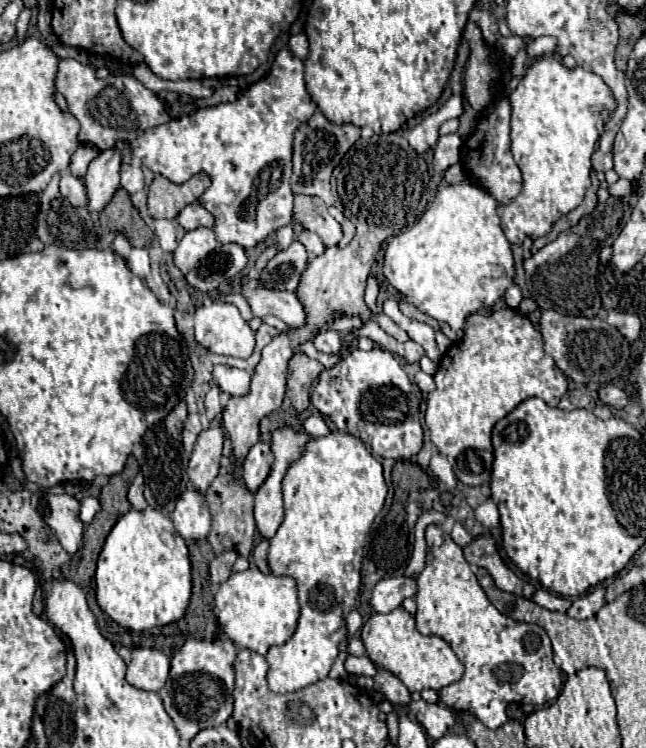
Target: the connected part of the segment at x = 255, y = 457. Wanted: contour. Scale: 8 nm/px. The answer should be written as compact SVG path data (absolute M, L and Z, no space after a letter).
M258 441L244 457L242 461L242 479L244 485L254 493L268 477L272 469L274 455L270 451L270 445L266 441Z

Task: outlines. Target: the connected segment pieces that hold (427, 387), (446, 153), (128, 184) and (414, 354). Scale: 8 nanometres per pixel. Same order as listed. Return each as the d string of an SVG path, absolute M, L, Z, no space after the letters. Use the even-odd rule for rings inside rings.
M418 371L416 373L416 377L414 377L414 381L416 381L416 385L420 387L420 391L426 395L426 393L430 393L430 391L434 391L434 379L432 379L432 375L426 375L424 371Z
M458 133L442 135L434 149L434 159L432 159L434 171L444 173L450 165L460 163L460 147L462 147L462 139L458 137Z
M128 163L122 165L120 175L122 175L122 187L130 195L144 189L144 173L142 173L142 169L138 165L128 165Z
M414 341L396 343L396 349L390 349L390 351L394 351L394 353L400 355L400 357L404 357L408 363L416 363L416 361L420 361L420 357L424 355L422 347L420 347L418 343L414 343Z

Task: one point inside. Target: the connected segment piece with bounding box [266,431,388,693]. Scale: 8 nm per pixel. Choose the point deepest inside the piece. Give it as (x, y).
(333, 493)

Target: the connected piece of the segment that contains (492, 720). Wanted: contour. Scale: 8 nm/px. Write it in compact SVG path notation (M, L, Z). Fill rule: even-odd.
M430 525L426 529L428 557L426 567L418 575L418 593L416 593L416 629L422 635L442 637L452 651L458 655L462 665L466 667L464 677L458 683L452 683L440 689L440 701L456 711L468 711L476 715L486 727L498 729L508 721L506 707L510 703L528 703L528 705L544 705L560 695L562 675L560 669L552 661L552 645L546 631L540 625L518 623L506 615L502 615L484 595L476 575L472 573L468 561L464 559L462 547L458 547L448 533L444 533L438 525Z

